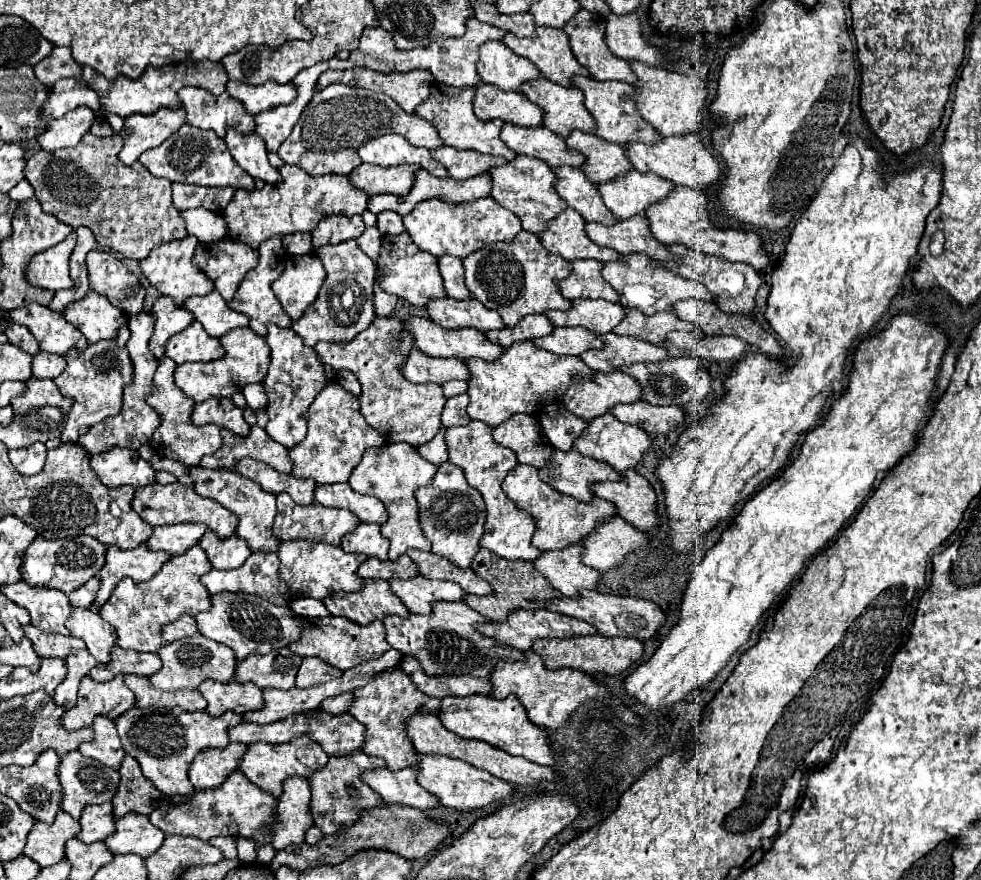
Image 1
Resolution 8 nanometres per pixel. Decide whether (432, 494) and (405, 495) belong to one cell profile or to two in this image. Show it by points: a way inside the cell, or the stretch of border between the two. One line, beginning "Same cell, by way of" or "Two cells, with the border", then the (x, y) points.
Two cells, with the border (431, 552), (431, 542), (425, 537), (420, 526), (419, 502), (415, 497), (415, 491), (421, 487), (426, 487), (437, 474), (438, 468)

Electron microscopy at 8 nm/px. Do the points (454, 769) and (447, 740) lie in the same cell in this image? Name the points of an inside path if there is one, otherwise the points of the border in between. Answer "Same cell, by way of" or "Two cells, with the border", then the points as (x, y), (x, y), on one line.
Two cells, with the border (419, 754), (459, 759), (459, 761), (470, 763), (473, 767), (477, 767), (477, 769), (488, 771), (491, 775), (503, 779), (507, 783)

